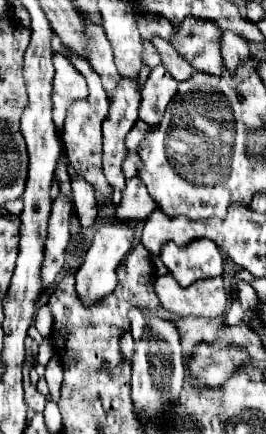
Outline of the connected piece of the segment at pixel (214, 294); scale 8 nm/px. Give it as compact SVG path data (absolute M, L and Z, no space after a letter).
M167 273L155 279L155 293L161 305L177 315L215 319L227 311L227 291L221 277L195 281L195 285L183 289Z

